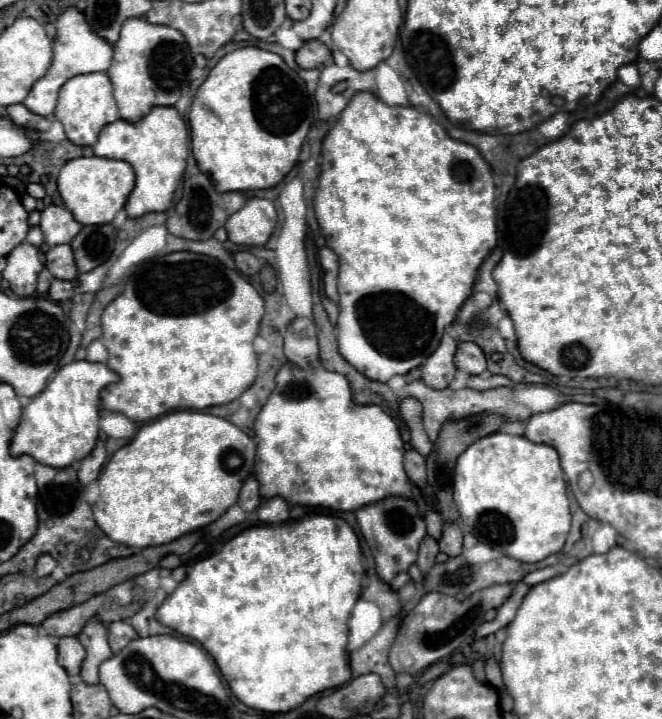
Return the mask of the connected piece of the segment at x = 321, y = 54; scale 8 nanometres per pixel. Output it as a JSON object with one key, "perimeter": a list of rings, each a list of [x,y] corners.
{"perimeter":[[[307,40],[295,52],[295,62],[299,68],[317,68],[329,58],[331,58],[331,50],[321,40]]]}

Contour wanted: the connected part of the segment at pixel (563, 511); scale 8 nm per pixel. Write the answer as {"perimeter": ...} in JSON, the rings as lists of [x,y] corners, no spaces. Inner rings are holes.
{"perimeter":[[[527,420],[508,422],[499,432],[477,440],[459,456],[455,466],[453,498],[459,508],[461,520],[479,542],[499,548],[501,552],[519,562],[539,562],[551,554],[557,554],[563,548],[567,534],[573,526],[571,496],[575,502],[577,498],[571,492],[565,472],[561,470],[557,452],[551,446],[527,440],[524,435],[526,423]]]}

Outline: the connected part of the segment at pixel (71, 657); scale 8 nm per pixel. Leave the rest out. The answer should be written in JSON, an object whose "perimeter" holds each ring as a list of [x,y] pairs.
{"perimeter":[[[67,636],[57,640],[59,648],[59,664],[69,672],[69,676],[77,676],[81,670],[81,662],[85,658],[85,648],[81,646],[77,636]]]}

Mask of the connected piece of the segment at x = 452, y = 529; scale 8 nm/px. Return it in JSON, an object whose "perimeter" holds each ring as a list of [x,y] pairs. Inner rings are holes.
{"perimeter":[[[457,522],[443,524],[443,536],[439,540],[439,550],[447,556],[459,556],[463,550],[463,532]]]}

